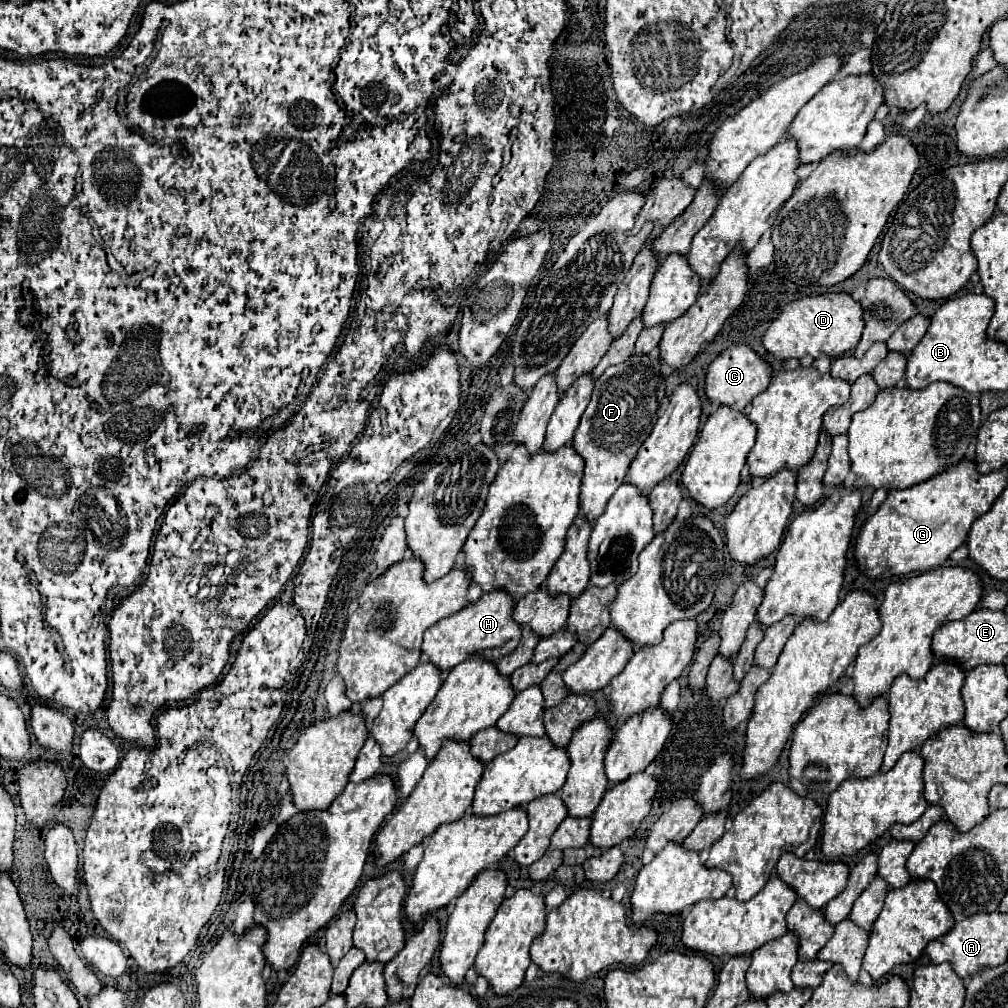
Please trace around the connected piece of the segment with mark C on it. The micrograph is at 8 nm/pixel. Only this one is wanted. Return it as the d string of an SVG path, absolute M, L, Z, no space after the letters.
M734 345L726 351L722 351L708 369L706 375L706 395L710 401L718 401L722 405L730 405L732 409L746 409L746 405L762 393L772 379L772 367L768 361L764 361L754 349L746 345Z

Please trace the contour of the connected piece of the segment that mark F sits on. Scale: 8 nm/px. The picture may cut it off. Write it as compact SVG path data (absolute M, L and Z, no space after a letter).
M658 353L630 355L624 363L608 367L596 379L592 401L588 403L580 425L574 433L572 445L584 457L584 477L580 507L588 521L596 521L608 499L624 483L628 467L638 449L650 435L666 405L666 383L662 377L662 359Z

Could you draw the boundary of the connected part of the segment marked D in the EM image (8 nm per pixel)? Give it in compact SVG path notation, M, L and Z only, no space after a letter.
M832 291L824 295L802 297L802 299L788 303L782 309L782 313L766 329L762 343L772 355L780 359L788 359L788 357L802 359L806 355L816 359L820 353L838 357L858 345L862 329L864 329L862 305L858 305L858 301L850 293Z

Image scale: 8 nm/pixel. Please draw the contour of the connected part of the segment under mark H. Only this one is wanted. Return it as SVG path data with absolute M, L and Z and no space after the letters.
M484 593L478 601L468 603L458 613L438 621L424 633L422 653L428 661L438 665L438 669L446 671L458 665L460 661L466 661L472 655L480 655L484 651L492 651L498 647L498 659L512 653L522 637L522 627L514 625L510 621L510 613L514 613L514 601L506 597L506 593Z

